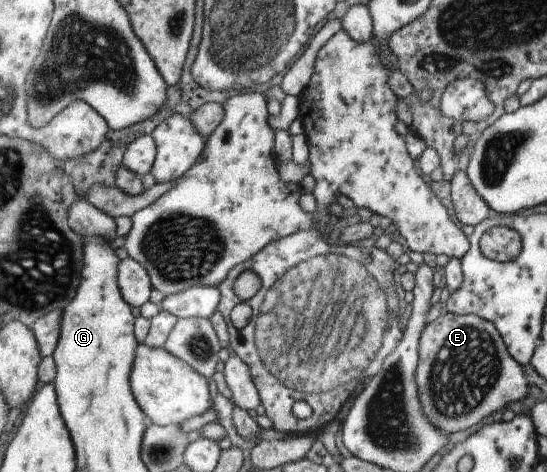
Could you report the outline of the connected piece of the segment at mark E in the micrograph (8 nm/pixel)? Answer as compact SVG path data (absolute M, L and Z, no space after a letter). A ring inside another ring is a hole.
M442 311L421 338L417 383L425 413L447 435L474 426L488 414L528 396L521 366L508 354L493 323L479 316Z

